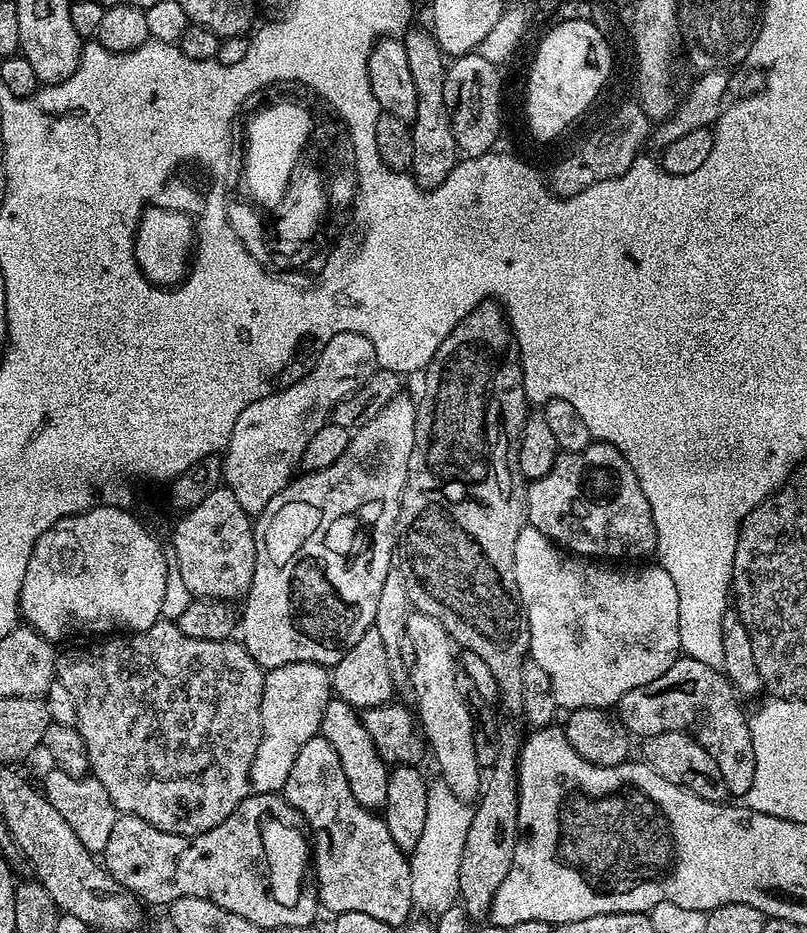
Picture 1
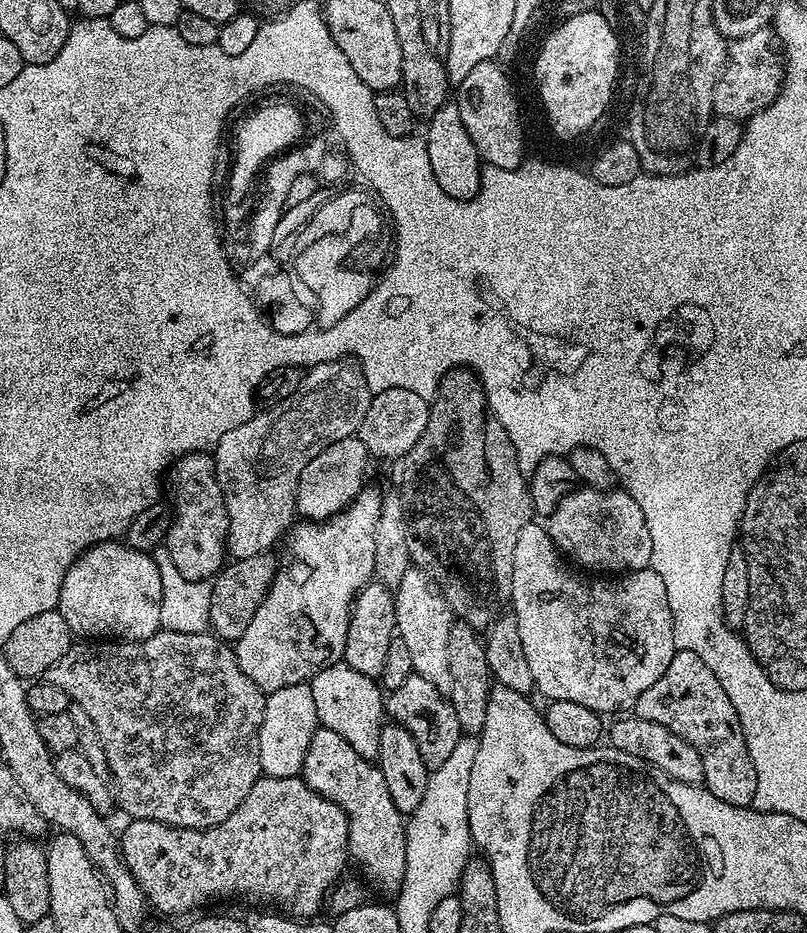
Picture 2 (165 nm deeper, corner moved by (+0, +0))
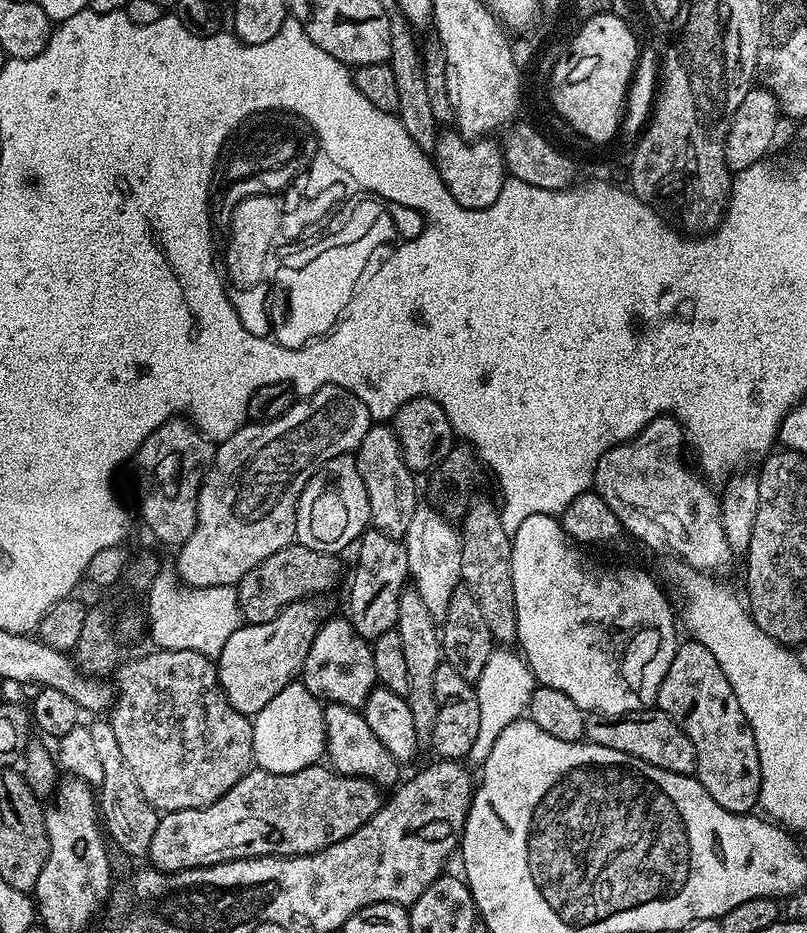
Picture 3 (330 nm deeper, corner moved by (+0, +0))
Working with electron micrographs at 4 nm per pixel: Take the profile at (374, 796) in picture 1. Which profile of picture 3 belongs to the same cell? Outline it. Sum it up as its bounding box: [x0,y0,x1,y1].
[302,618,378,709]

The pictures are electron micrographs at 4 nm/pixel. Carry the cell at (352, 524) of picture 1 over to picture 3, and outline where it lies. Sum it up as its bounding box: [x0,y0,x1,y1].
[218,598,322,718]

